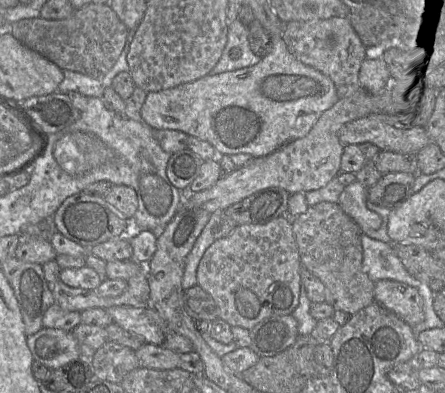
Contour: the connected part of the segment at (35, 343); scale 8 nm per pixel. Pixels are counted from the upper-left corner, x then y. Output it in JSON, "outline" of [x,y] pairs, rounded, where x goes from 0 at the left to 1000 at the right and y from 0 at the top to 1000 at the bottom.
{"outline":[[[97,832],[76,852],[61,855],[61,878],[76,919],[110,941],[139,934],[187,903],[162,845],[137,837]]]}

